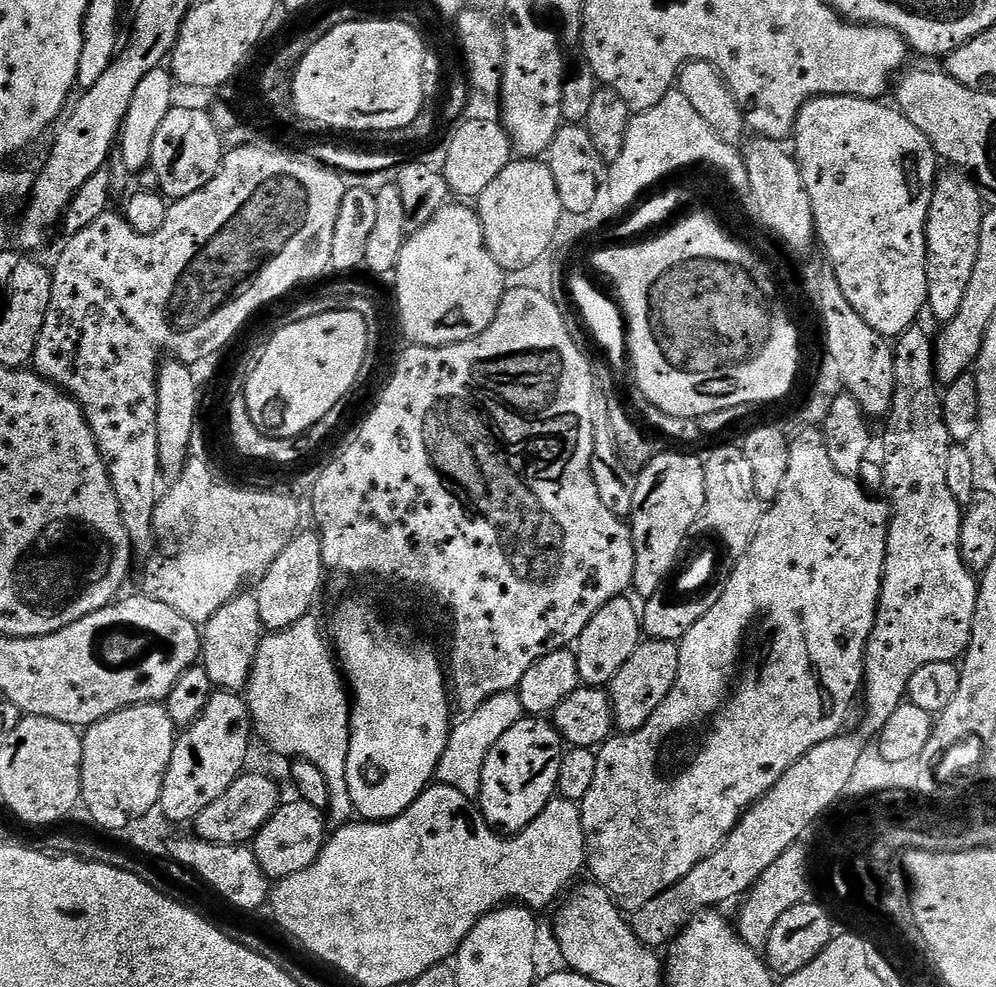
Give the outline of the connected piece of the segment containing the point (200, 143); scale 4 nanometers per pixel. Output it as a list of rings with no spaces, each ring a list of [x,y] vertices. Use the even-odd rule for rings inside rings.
[[[172,107],[170,114],[166,114],[166,119],[162,121],[162,126],[158,126],[150,165],[154,173],[158,174],[160,195],[174,201],[202,190],[202,186],[206,186],[206,182],[210,182],[214,174],[218,174],[225,151],[211,111]]]

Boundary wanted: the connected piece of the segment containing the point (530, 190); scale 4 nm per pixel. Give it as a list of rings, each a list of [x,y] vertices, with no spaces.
[[[540,158],[513,159],[512,163],[506,166],[506,170],[502,170],[502,174],[498,174],[498,178],[494,178],[494,182],[486,186],[486,190],[482,190],[482,194],[478,197],[478,211],[486,246],[494,262],[498,262],[498,266],[502,266],[505,273],[522,270],[550,251],[559,216],[565,212],[558,196],[554,174],[551,173],[548,164]]]

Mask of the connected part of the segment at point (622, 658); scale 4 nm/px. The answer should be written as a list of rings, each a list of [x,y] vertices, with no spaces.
[[[627,595],[614,598],[590,618],[586,630],[577,638],[574,645],[578,674],[581,681],[588,686],[608,686],[613,678],[630,662],[630,654],[642,642],[642,616],[634,605],[628,601]]]

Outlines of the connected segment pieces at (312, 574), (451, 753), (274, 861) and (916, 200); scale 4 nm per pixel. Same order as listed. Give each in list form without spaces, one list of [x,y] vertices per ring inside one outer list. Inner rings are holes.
[[[301,530],[296,537],[274,558],[274,562],[259,577],[254,595],[258,602],[258,618],[262,618],[268,632],[286,630],[286,626],[294,626],[302,617],[309,615],[320,596],[320,587],[324,584],[326,569],[322,558],[322,542],[319,531]]]
[[[516,691],[494,694],[494,698],[486,698],[482,706],[463,717],[464,721],[457,723],[448,733],[446,750],[442,750],[442,758],[436,767],[435,779],[441,784],[457,788],[469,798],[480,795],[482,782],[482,766],[486,766],[486,754],[494,750],[494,742],[510,730],[519,720],[525,719],[526,713],[522,706],[522,698],[518,698]],[[460,724],[460,725],[459,725]]]
[[[301,798],[281,803],[274,810],[271,818],[258,830],[255,840],[251,841],[252,853],[256,855],[258,866],[268,876],[269,881],[284,880],[290,874],[298,874],[298,870],[306,870],[318,858],[324,849],[326,839],[326,816],[321,809]]]
[[[817,98],[806,102],[804,109],[798,114],[796,119],[796,130],[794,141],[794,155],[796,165],[800,168],[800,173],[806,186],[806,194],[810,194],[812,203],[812,213],[816,219],[816,235],[819,243],[824,243],[826,259],[832,264],[834,274],[837,275],[838,285],[845,292],[846,301],[854,306],[858,312],[874,328],[883,333],[888,338],[895,338],[901,332],[905,332],[908,327],[915,325],[916,308],[923,309],[926,304],[926,293],[924,290],[924,266],[926,263],[926,253],[924,251],[924,222],[926,213],[930,210],[932,201],[932,186],[934,183],[934,171],[932,172],[932,160],[934,153],[932,143],[924,138],[921,132],[916,131],[913,124],[909,124],[906,117],[901,116],[900,109],[895,106],[883,108],[880,100],[862,100],[859,98]]]

